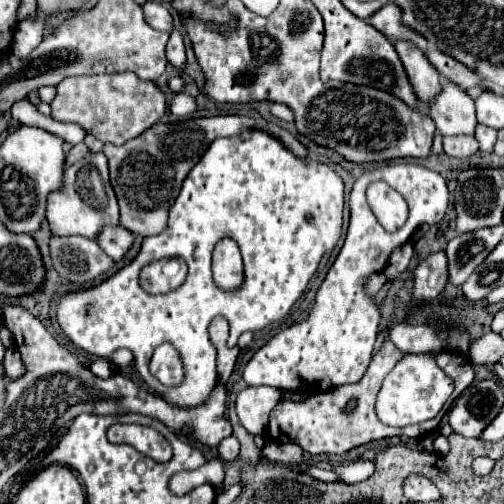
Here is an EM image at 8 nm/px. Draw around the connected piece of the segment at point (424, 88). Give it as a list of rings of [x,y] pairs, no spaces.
[[[397,42],[395,50],[403,62],[403,68],[407,72],[415,96],[423,104],[431,104],[435,96],[441,92],[439,72],[425,60],[425,56],[421,56],[421,50],[417,50],[415,44]]]

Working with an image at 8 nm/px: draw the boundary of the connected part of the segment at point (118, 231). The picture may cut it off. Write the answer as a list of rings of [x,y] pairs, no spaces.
[[[121,226],[105,228],[105,232],[97,238],[97,244],[107,252],[107,256],[111,256],[113,260],[121,260],[133,246],[133,232]]]

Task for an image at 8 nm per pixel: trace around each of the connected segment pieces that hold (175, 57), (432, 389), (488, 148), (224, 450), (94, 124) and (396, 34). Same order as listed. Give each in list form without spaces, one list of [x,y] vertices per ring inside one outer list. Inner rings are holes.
[[[177,28],[171,32],[171,38],[169,38],[169,42],[167,42],[165,54],[167,54],[167,62],[169,62],[175,70],[183,72],[183,68],[185,68],[185,46],[183,46],[181,32],[179,32]]]
[[[435,352],[425,354],[407,354],[386,376],[378,393],[376,413],[385,424],[404,427],[407,424],[419,424],[435,418],[447,398],[453,392],[453,380],[433,360]]]
[[[479,124],[477,132],[475,132],[475,138],[479,142],[479,150],[489,154],[489,152],[493,152],[493,146],[495,146],[495,140],[497,140],[497,130]]]
[[[231,435],[221,441],[221,444],[217,446],[217,456],[219,456],[219,460],[223,460],[223,462],[231,462],[231,460],[235,460],[240,453],[240,442],[234,436]]]
[[[119,72],[111,76],[73,76],[57,84],[57,96],[51,102],[51,108],[51,116],[55,120],[79,124],[81,128],[85,128],[87,134],[93,134],[101,142],[119,146],[131,138],[137,138],[163,118],[167,110],[167,94],[159,88],[157,82],[141,80],[133,72]],[[59,88],[69,90],[59,98]]]
[[[395,4],[381,6],[373,16],[367,18],[367,24],[375,30],[383,32],[387,38],[395,40],[409,40],[409,28],[401,26],[401,12],[397,12]]]

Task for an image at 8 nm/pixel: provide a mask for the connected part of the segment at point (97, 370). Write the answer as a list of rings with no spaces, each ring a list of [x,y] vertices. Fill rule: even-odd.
[[[99,358],[99,360],[95,360],[95,362],[91,364],[91,372],[93,372],[95,376],[99,376],[99,378],[109,378],[109,376],[113,374],[113,370],[111,370],[111,362]]]

